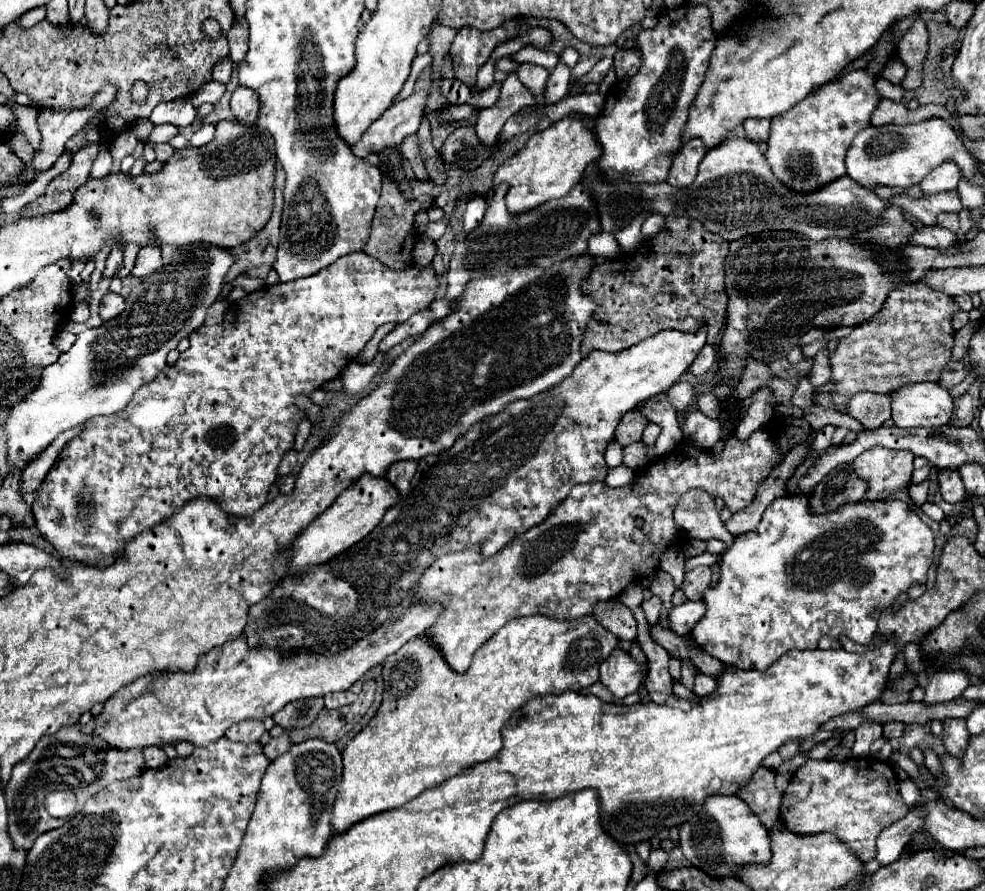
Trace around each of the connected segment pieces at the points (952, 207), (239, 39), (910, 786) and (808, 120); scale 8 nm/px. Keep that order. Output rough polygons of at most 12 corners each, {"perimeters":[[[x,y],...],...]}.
{"perimeters":[[[959,193],[911,199],[891,195],[901,207],[925,225],[935,225],[941,211],[963,209]],[[235,21],[227,33],[229,59],[243,61],[247,53],[247,21]],[[911,779],[899,783],[899,793],[909,807],[921,801],[921,791]],[[851,71],[771,119],[775,177],[813,193],[845,153],[879,103]]]}

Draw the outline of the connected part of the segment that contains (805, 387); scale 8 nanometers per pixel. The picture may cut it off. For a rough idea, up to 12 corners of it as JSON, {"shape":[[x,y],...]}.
{"shape":[[808,377],[801,379],[792,403],[806,409],[813,404],[814,388]]}

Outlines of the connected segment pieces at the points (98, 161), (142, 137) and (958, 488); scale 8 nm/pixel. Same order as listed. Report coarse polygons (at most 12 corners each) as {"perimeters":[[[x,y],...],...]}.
{"perimeters":[[[102,149],[93,162],[91,175],[105,177],[113,169],[113,157]],[[149,119],[133,121],[131,131],[139,143],[145,143],[153,125]],[[939,469],[937,483],[947,503],[965,499],[955,469]]]}

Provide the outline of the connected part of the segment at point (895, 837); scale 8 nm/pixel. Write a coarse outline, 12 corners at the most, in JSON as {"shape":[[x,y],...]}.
{"shape":[[913,807],[877,837],[875,861],[881,867],[901,855],[911,833],[921,829]]}

